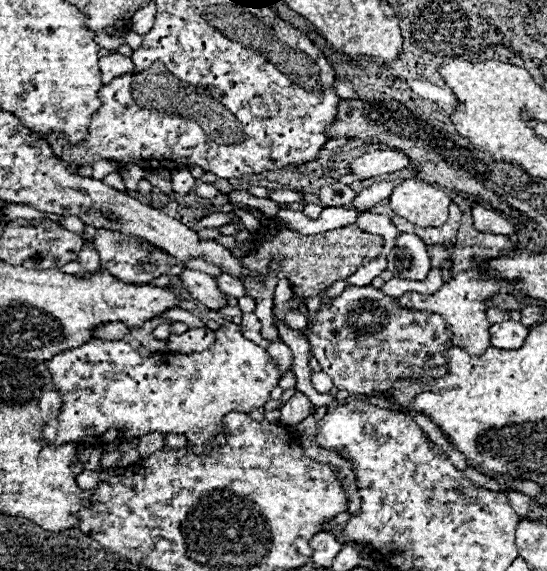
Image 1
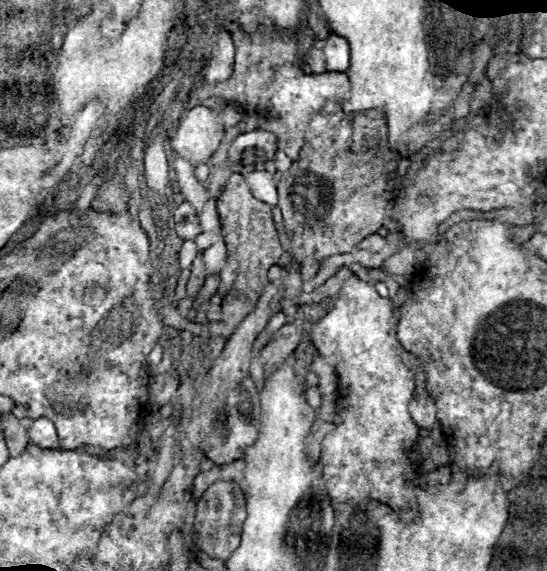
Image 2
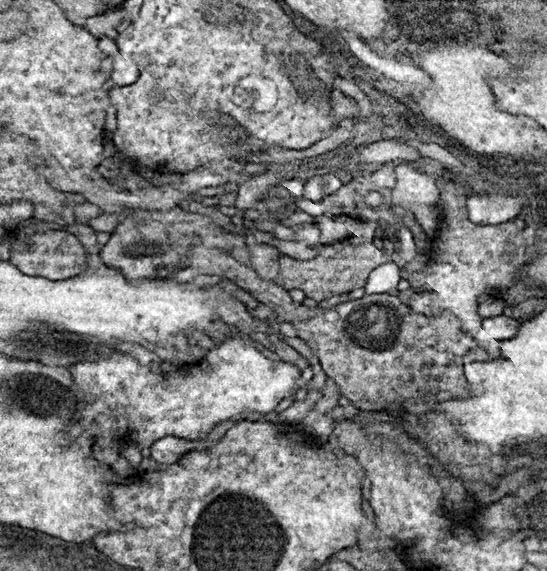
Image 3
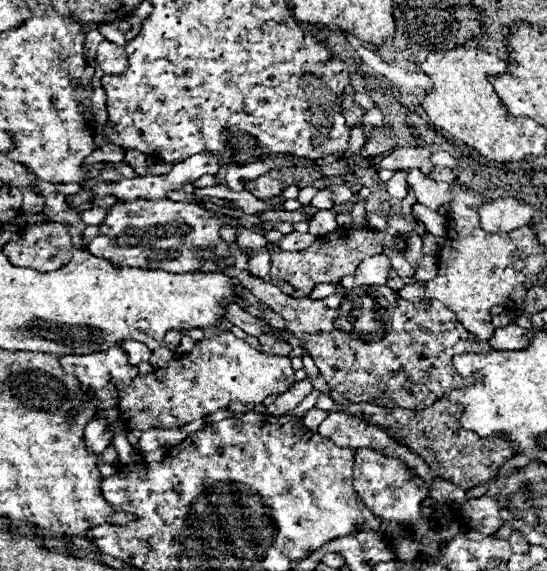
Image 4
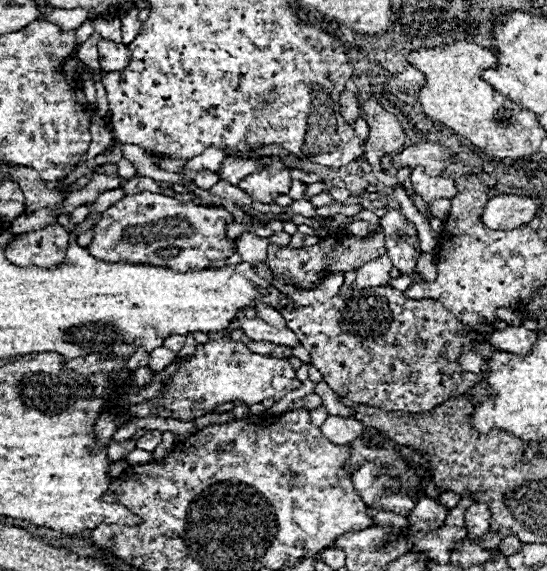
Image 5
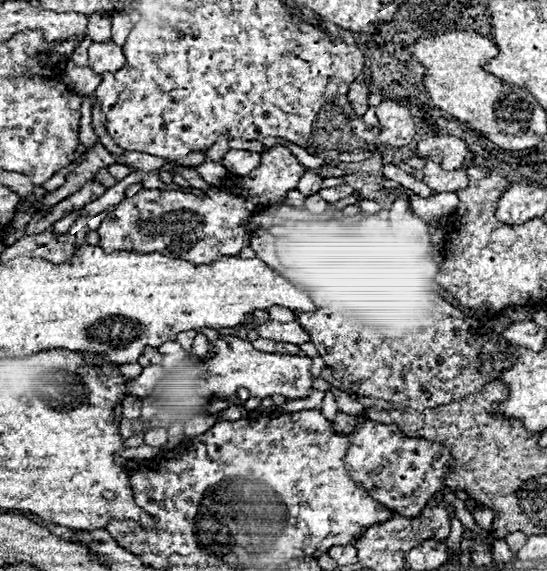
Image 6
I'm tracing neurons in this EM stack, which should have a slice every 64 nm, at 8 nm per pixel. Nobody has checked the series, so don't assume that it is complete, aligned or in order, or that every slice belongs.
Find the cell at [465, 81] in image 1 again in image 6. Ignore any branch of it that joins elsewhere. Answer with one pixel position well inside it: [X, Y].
[509, 117]

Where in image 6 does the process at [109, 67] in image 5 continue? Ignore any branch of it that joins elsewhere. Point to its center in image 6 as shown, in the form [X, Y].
[103, 58]

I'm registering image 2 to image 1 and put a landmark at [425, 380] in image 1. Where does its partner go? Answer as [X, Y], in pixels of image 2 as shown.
[376, 139]

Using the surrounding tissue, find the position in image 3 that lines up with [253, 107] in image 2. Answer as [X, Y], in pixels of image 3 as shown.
[441, 247]

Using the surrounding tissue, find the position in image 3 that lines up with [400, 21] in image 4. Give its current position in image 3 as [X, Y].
[390, 12]

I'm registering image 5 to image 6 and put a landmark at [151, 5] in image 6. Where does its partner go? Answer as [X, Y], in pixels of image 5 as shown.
[160, 0]

